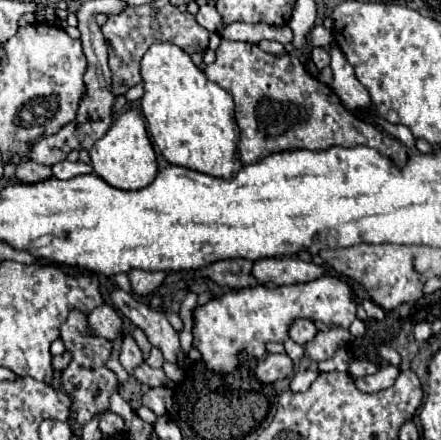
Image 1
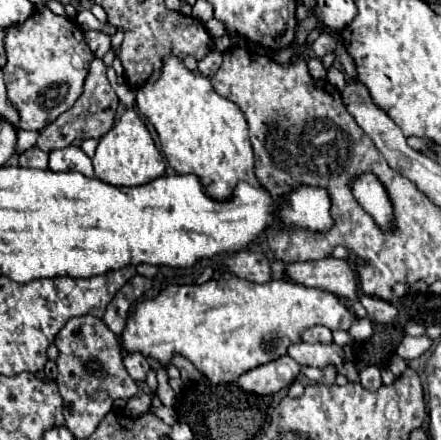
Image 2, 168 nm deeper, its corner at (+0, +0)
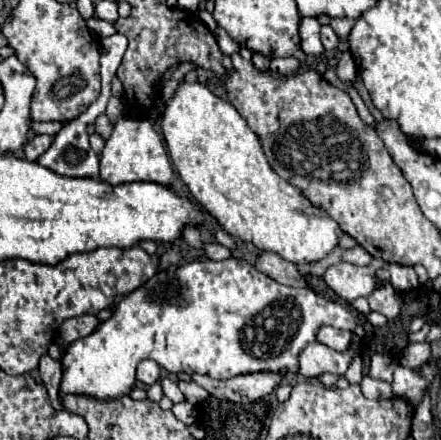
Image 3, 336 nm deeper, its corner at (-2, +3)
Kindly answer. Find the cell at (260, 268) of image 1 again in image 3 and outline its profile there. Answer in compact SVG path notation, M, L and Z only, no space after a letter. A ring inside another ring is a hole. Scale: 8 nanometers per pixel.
M377 258L371 262L371 266L365 268L349 262L339 262L325 270L323 280L337 296L347 302L353 302L359 296L369 296L377 288L377 268L387 268L387 264Z

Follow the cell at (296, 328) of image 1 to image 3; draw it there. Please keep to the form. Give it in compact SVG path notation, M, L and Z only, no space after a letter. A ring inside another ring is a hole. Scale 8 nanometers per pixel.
M321 326L319 332L317 332L317 340L327 344L329 348L333 350L347 350L349 348L349 342L351 342L351 336L353 332L347 332L347 330L337 330L333 326Z

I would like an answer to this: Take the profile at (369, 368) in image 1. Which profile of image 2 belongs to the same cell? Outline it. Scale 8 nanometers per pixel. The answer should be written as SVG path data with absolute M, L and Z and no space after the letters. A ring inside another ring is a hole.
M375 365L365 367L365 369L359 373L359 381L361 381L361 385L363 385L365 389L369 389L369 391L377 391L377 389L383 385L381 373L379 373L379 369L377 369Z

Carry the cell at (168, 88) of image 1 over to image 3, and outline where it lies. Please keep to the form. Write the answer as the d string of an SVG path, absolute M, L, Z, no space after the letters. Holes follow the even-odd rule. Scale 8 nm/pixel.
M185 80L179 82L171 100L159 100L155 104L161 112L161 130L167 142L167 150L171 162L175 164L179 176L187 184L191 196L235 238L243 242L255 244L259 250L275 252L281 258L301 264L301 262L317 262L325 258L339 242L341 228L335 220L327 216L321 208L311 206L301 192L281 180L267 164L267 158L261 150L259 138L247 126L245 118L235 110L233 104L215 96L205 84L189 84Z

